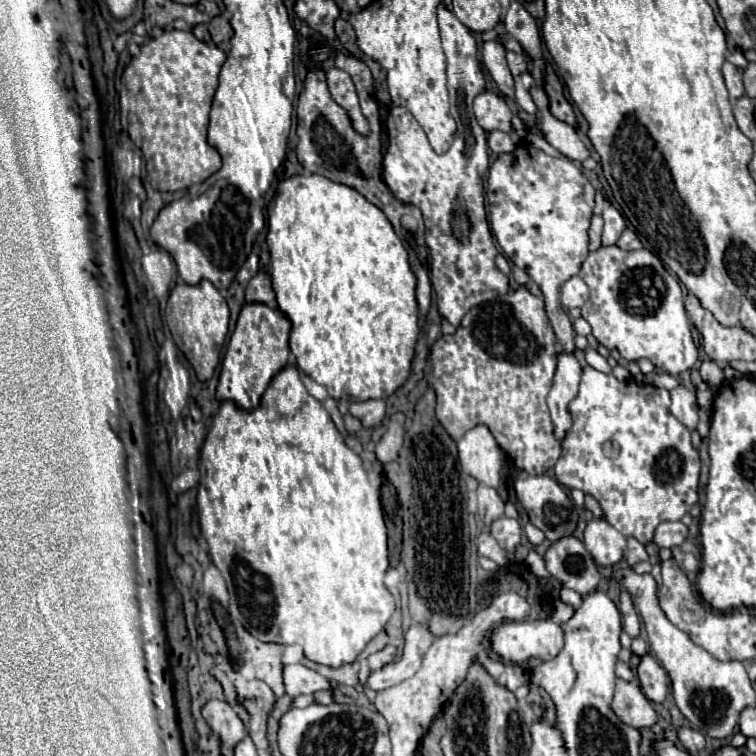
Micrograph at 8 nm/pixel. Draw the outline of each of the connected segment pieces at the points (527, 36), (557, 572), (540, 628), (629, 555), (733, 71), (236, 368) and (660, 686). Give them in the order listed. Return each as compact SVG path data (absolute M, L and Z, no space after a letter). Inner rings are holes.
M511 1L509 9L505 13L505 19L503 19L503 27L505 27L507 35L517 39L521 43L521 47L525 49L525 53L533 59L531 75L535 77L537 87L543 87L545 65L543 65L543 55L541 55L541 37L539 37L537 21L525 11L525 7L521 3Z
M563 537L547 549L547 571L559 579L565 587L587 595L595 591L599 583L599 571L585 545L575 537Z
M549 619L507 621L493 629L489 641L501 661L525 663L531 657L549 661L563 649L563 629Z
M629 537L627 539L627 551L625 551L625 561L629 565L635 565L639 561L647 561L649 555L647 555L647 549L643 543L639 543L635 537Z
M725 61L723 65L723 77L725 77L725 85L729 89L729 97L735 101L739 99L741 95L745 95L745 87L743 87L743 79L741 79L741 73L737 71L737 67L729 61Z
M245 303L221 363L217 399L235 401L243 409L259 407L259 399L269 381L287 365L289 333L291 321L287 315L283 315L283 311L277 307L267 307L263 303Z
M645 655L637 667L637 675L645 697L653 703L663 703L669 693L667 671L651 655Z

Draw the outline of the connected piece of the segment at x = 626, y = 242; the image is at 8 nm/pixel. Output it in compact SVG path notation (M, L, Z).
M627 227L623 231L623 235L619 237L617 245L619 245L621 249L625 249L625 251L631 251L631 249L641 249L641 247L643 247L638 234L631 227Z

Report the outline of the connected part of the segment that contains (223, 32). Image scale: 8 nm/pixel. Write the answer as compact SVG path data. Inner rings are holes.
M215 17L215 19L209 23L209 31L211 31L211 35L213 35L213 39L215 39L217 43L227 41L227 39L231 39L231 35L233 35L231 25L229 25L223 17Z

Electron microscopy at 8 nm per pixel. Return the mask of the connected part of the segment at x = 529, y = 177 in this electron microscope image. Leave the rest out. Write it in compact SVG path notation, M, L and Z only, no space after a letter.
M519 143L515 151L503 153L491 163L487 201L497 243L503 253L539 285L551 327L563 351L575 353L575 331L559 303L559 287L579 273L579 267L589 255L587 231L595 205L593 185L573 161L549 157L531 143Z

